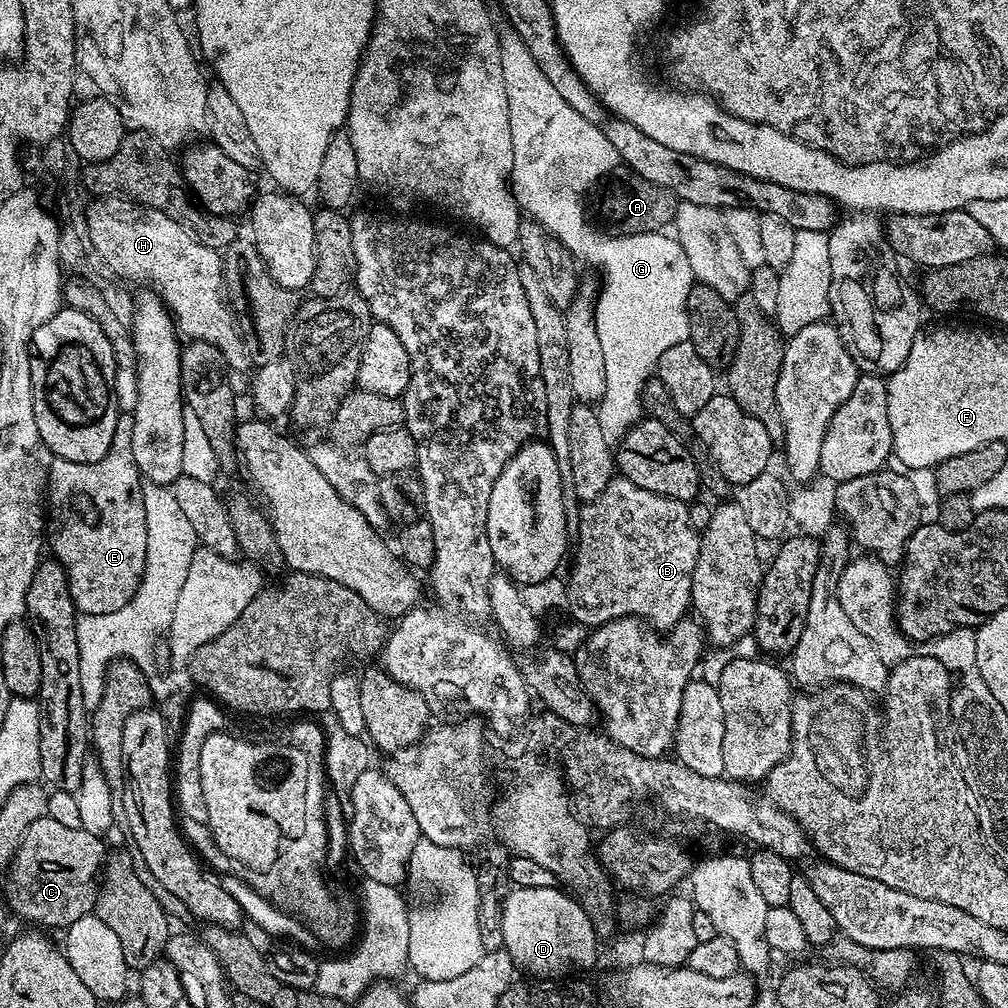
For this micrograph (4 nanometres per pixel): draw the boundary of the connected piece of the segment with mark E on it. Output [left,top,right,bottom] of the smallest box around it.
[46,410,146,616]

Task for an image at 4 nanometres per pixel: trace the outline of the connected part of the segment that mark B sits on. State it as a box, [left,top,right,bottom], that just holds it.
[566,478,700,630]

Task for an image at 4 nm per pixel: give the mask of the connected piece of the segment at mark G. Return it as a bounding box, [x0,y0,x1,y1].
[500,30,694,446]

